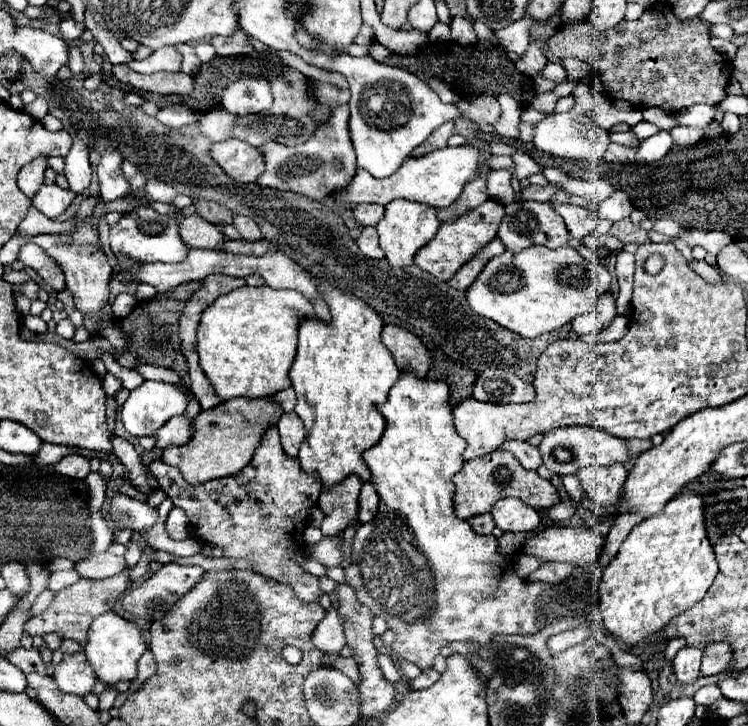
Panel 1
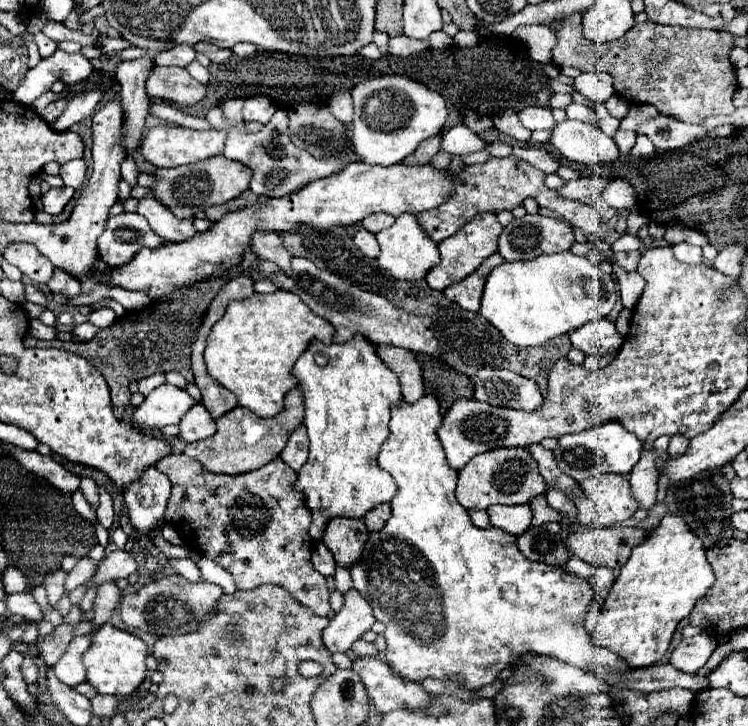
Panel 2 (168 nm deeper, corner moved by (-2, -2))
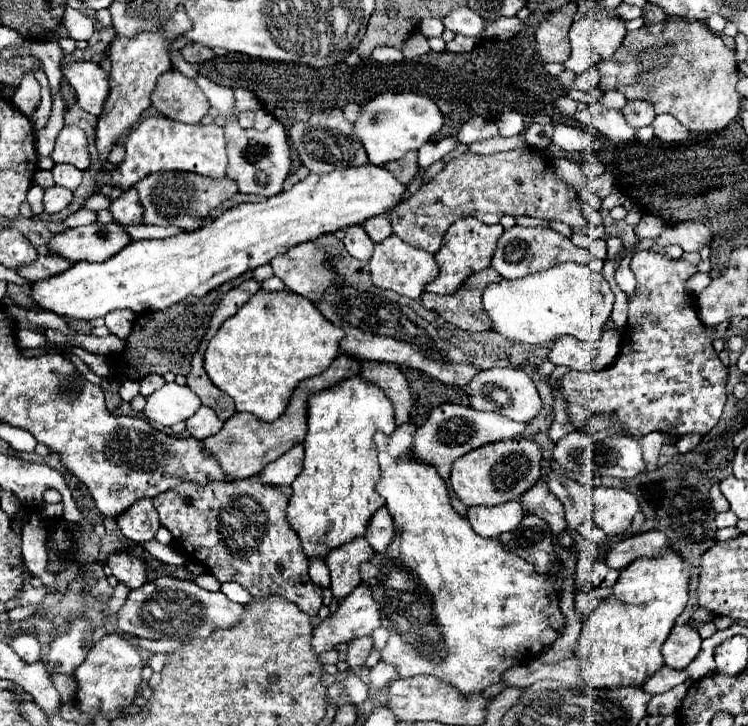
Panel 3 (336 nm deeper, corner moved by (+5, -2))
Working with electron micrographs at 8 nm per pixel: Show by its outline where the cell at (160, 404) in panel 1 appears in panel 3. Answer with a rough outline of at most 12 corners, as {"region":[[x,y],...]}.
{"region":[[173,382],[147,396],[143,414],[161,426],[191,418],[201,400]]}

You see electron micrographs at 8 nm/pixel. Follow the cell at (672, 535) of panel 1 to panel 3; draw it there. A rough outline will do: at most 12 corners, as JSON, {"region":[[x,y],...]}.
{"region":[[637,558],[583,624],[593,688],[643,686],[689,600],[691,564]]}

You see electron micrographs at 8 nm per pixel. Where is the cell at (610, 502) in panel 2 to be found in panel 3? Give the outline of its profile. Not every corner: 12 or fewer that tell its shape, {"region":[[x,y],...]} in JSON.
{"region":[[591,486],[595,522],[621,536],[639,512],[625,488]]}

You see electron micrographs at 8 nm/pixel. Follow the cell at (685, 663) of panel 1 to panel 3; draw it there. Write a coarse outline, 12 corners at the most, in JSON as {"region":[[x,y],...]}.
{"region":[[675,624],[661,654],[667,666],[685,670],[701,650],[701,636]]}

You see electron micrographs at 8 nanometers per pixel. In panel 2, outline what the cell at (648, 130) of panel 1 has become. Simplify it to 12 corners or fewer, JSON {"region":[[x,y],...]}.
{"region":[[616,130],[612,140],[626,154],[634,146],[634,132]]}

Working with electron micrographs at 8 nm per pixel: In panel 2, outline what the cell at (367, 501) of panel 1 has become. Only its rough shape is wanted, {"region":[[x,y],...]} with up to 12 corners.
{"region":[[382,504],[364,516],[370,532],[380,532],[390,518],[390,504]]}

